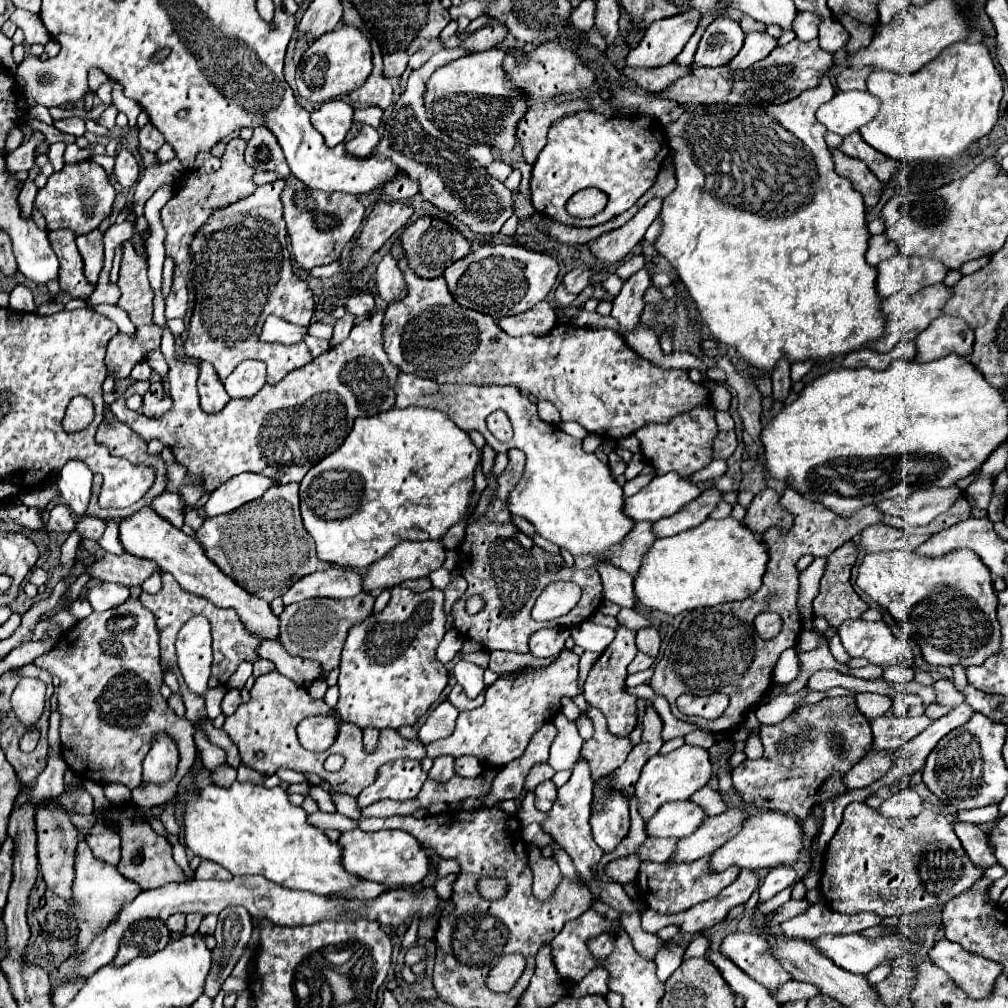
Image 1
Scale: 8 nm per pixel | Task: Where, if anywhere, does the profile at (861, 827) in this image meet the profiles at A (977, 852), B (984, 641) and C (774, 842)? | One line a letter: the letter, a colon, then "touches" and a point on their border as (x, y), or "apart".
A: touches (965, 849)
B: apart
C: apart

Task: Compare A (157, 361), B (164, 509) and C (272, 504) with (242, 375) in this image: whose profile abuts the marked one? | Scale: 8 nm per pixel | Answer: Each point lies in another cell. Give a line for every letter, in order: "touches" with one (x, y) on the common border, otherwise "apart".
A: apart
B: apart
C: apart

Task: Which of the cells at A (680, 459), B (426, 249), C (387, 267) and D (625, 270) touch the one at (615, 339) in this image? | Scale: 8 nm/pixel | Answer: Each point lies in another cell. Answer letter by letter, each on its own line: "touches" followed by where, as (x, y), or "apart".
A: touches (670, 419)
B: touches (410, 265)
C: touches (402, 277)
D: apart

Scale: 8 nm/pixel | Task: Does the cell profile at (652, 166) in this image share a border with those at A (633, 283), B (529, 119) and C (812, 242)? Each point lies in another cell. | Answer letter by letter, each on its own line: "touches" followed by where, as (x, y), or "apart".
A: apart
B: touches (552, 124)
C: touches (669, 144)

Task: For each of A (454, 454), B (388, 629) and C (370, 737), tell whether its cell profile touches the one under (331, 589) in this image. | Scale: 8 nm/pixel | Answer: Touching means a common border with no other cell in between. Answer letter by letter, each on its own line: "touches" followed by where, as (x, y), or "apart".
A: touches (343, 566)
B: apart
C: apart

